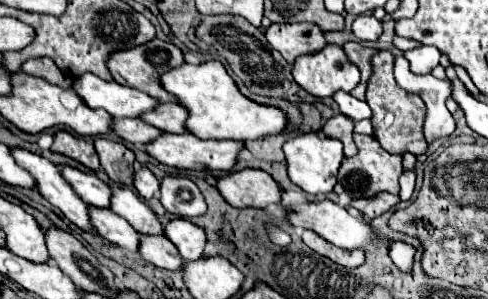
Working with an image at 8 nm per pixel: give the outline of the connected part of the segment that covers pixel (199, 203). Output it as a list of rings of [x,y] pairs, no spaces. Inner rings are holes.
[[[165,176],[161,182],[161,204],[167,212],[181,218],[195,218],[205,214],[203,194],[193,180],[185,176]]]

